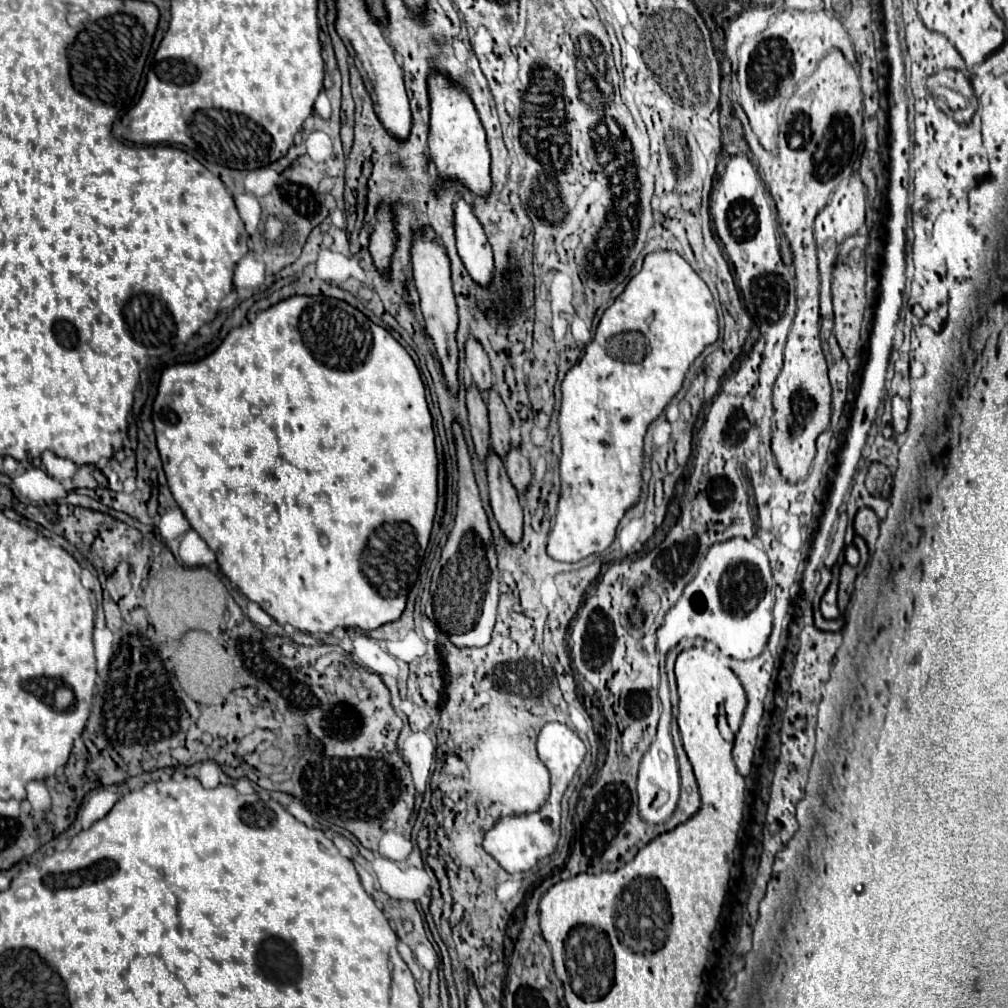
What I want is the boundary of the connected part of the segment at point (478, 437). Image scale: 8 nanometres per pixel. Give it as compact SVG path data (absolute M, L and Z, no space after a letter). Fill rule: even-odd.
M475 386L467 390L467 412L469 412L469 424L471 424L471 436L475 444L475 452L481 462L487 460L489 456L489 416L487 416L487 406Z

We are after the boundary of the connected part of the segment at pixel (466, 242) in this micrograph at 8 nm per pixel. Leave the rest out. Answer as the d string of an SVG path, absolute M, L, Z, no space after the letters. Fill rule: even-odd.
M461 198L455 206L457 254L473 282L489 288L493 282L493 252L471 206Z

